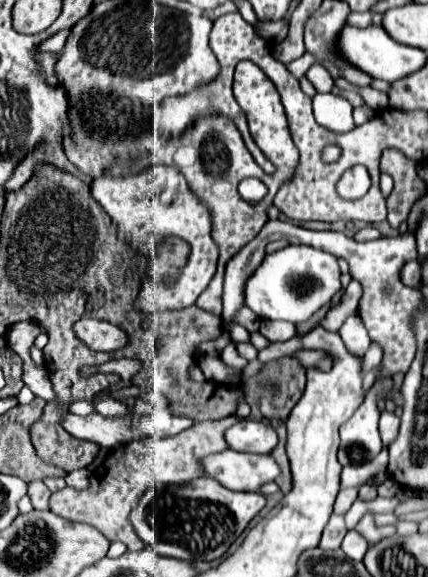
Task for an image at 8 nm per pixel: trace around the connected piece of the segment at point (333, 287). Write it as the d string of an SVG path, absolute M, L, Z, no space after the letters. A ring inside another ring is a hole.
M287 245L265 255L249 283L245 285L245 305L263 319L283 319L295 325L305 323L341 289L337 257L309 245Z

